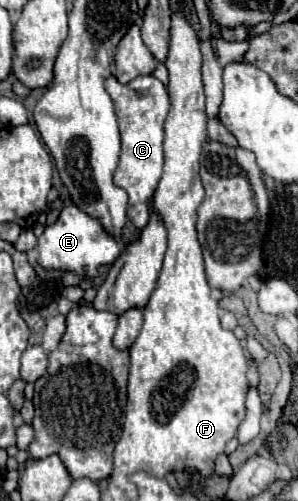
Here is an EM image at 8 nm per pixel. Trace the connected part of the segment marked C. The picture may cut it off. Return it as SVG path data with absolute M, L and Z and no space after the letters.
M109 76L105 82L121 130L121 160L115 170L115 184L129 194L127 220L141 230L147 226L151 216L149 198L155 192L161 172L163 172L163 122L171 108L169 92L161 80L155 76L139 76L127 84L119 84L115 76Z

